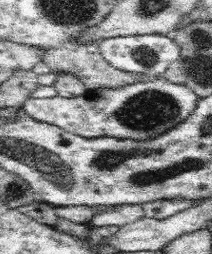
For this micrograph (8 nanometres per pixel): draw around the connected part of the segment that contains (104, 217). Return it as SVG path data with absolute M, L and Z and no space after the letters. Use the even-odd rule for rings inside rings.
M123 204L116 206L94 206L94 212L87 223L88 227L99 228L106 226L121 227L127 223L143 218L141 204Z

